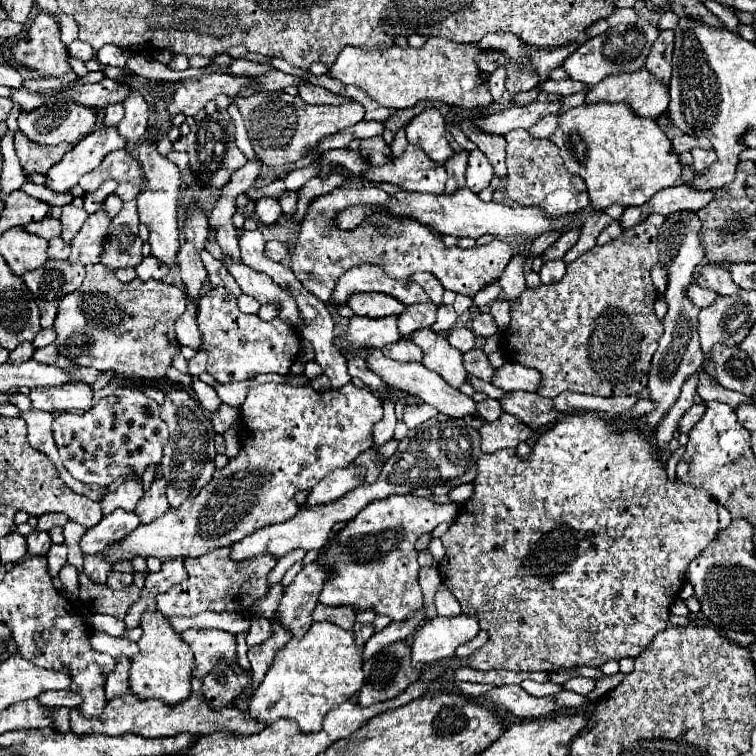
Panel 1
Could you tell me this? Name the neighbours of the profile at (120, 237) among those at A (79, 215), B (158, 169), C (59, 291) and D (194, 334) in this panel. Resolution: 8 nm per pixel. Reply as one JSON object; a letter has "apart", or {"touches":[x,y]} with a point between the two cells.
{"A":"apart","B":{"touches":[137,211]},"C":"apart","D":"apart"}

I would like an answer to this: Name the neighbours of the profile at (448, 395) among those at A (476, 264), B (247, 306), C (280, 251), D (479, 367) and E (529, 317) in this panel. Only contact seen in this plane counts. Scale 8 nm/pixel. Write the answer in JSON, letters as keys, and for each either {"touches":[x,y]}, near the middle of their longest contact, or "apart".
{"A":"apart","B":"apart","C":"apart","D":"apart","E":"apart"}

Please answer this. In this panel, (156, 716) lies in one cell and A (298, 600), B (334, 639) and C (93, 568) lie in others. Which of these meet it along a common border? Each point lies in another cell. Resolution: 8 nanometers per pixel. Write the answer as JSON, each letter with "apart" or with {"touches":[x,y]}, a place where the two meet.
{"A":"apart","B":{"touches":[253,719]},"C":"apart"}

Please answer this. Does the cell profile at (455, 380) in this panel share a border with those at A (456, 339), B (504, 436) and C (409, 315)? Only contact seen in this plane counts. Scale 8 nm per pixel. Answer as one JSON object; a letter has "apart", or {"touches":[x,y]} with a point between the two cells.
{"A":{"touches":[453,346]},"B":"apart","C":{"touches":[417,330]}}

